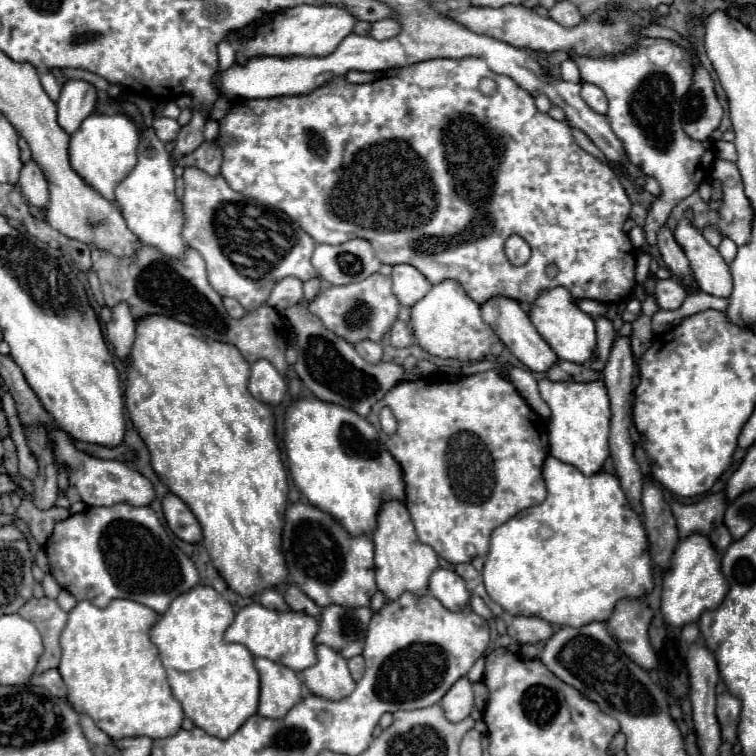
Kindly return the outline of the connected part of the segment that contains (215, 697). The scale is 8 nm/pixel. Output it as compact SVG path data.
M198 585L178 595L170 603L168 611L162 613L150 629L150 641L156 645L160 653L172 695L180 701L184 715L192 719L196 727L220 739L228 739L230 735L234 735L234 731L238 731L238 727L242 727L242 723L256 713L258 693L260 693L258 671L254 667L254 661L250 659L250 651L246 651L246 647L230 647L224 641L226 627L230 627L232 621L234 621L232 605L212 587Z

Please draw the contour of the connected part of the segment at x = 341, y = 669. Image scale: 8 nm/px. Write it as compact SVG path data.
M316 645L316 657L316 665L302 671L302 683L306 683L308 691L322 699L334 701L350 695L356 683L348 671L346 659L326 645Z

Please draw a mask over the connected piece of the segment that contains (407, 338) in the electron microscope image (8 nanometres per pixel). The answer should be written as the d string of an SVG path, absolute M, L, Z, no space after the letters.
M396 321L390 329L390 343L392 347L400 349L400 347L410 347L414 345L414 337L412 337L412 329L408 323L404 321Z

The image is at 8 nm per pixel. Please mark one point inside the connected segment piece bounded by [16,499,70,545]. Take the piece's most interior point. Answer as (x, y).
(41, 524)

